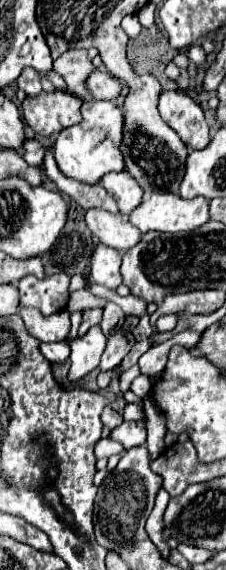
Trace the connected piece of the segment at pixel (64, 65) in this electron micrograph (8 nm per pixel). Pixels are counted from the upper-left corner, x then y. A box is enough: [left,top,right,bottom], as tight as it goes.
[53,50,95,100]

